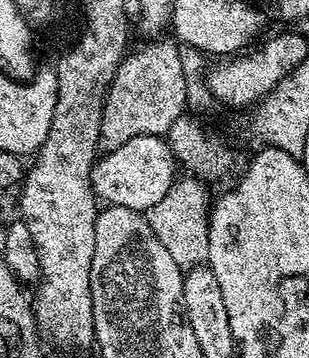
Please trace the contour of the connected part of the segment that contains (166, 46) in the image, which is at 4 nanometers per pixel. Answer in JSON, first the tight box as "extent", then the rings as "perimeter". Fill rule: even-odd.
{"extent":[100,40,188,152],"perimeter":[[[152,40],[149,46],[144,46],[141,50],[125,53],[123,61],[120,62],[120,66],[117,67],[115,73],[112,76],[112,81],[108,84],[108,89],[102,99],[104,107],[102,108],[102,128],[100,129],[100,150],[107,152],[122,147],[122,144],[126,144],[128,140],[138,136],[139,134],[156,134],[156,135],[167,135],[168,129],[177,120],[178,117],[182,117],[186,114],[186,108],[184,105],[188,102],[188,78],[184,75],[184,62],[180,59],[181,47],[177,45],[175,41],[172,42],[156,42],[160,40]]]}

